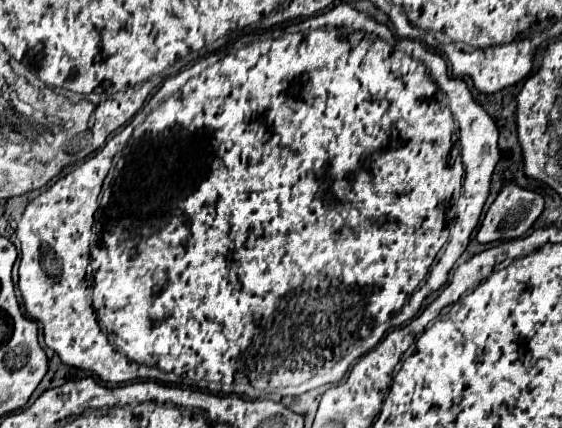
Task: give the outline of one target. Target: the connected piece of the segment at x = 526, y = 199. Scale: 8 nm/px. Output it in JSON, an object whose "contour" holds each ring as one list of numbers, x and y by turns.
{"contour":[[507,183,489,207,479,231,479,243,511,241,523,237,535,219,543,211,543,197,535,191,521,189,515,183]]}

